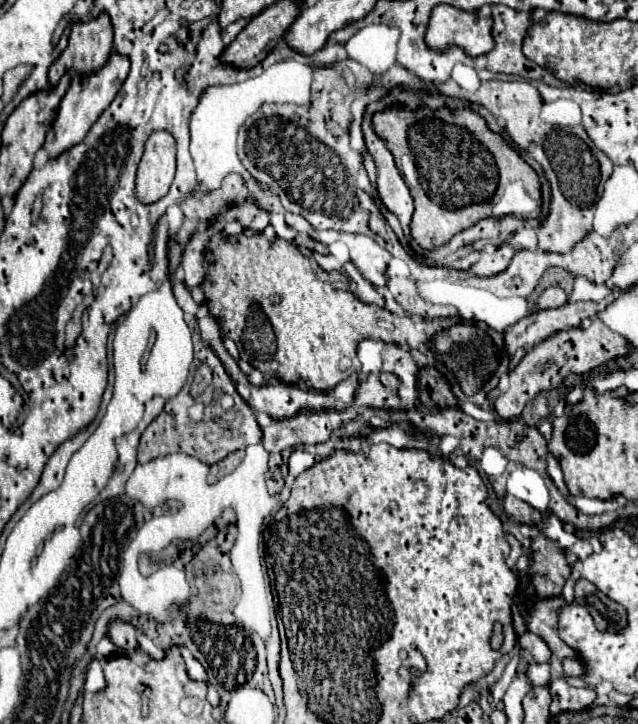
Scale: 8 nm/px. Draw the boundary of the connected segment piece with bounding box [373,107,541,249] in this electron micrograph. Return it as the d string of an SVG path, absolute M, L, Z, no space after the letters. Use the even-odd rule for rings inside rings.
M391 107L373 115L373 129L387 143L387 149L391 149L395 165L411 189L415 201L411 235L421 249L439 249L459 231L491 217L499 181L511 183L523 179L527 193L541 203L539 175L501 139L501 135L489 131L485 119L471 109L451 113L447 107L439 111L427 107L415 111Z

